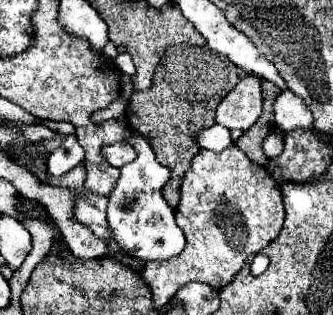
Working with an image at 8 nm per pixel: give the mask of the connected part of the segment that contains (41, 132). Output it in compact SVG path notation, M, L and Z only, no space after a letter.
M21 124L23 135L31 142L37 142L45 139L52 139L57 136L56 132L49 130L49 128L37 124L37 125L26 125Z

